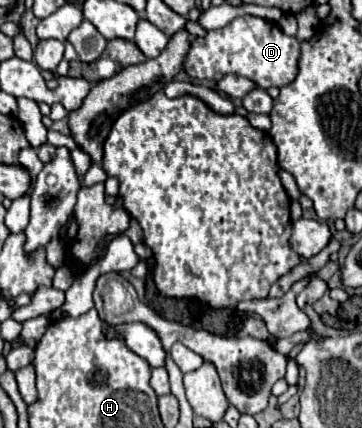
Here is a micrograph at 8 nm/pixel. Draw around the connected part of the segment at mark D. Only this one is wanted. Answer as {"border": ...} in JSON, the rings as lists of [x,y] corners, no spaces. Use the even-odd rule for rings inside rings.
{"border":[[[240,16],[228,26],[210,30],[206,38],[196,38],[188,56],[184,70],[200,80],[220,80],[226,74],[238,74],[254,80],[258,88],[282,88],[296,78],[296,64],[300,56],[300,42],[292,36],[286,36],[276,22]]]}

